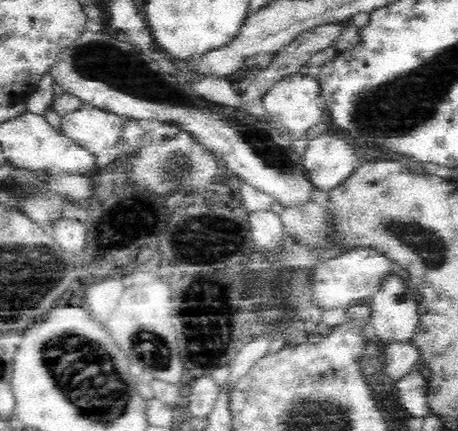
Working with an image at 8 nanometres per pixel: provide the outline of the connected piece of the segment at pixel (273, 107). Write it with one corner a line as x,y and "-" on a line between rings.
294,74
290,78
284,78
270,88
262,102
268,118
266,122
276,128
288,130
288,136
292,140
302,140
314,126
322,122
324,116
325,106
321,99
320,83
317,78
310,78
308,75

